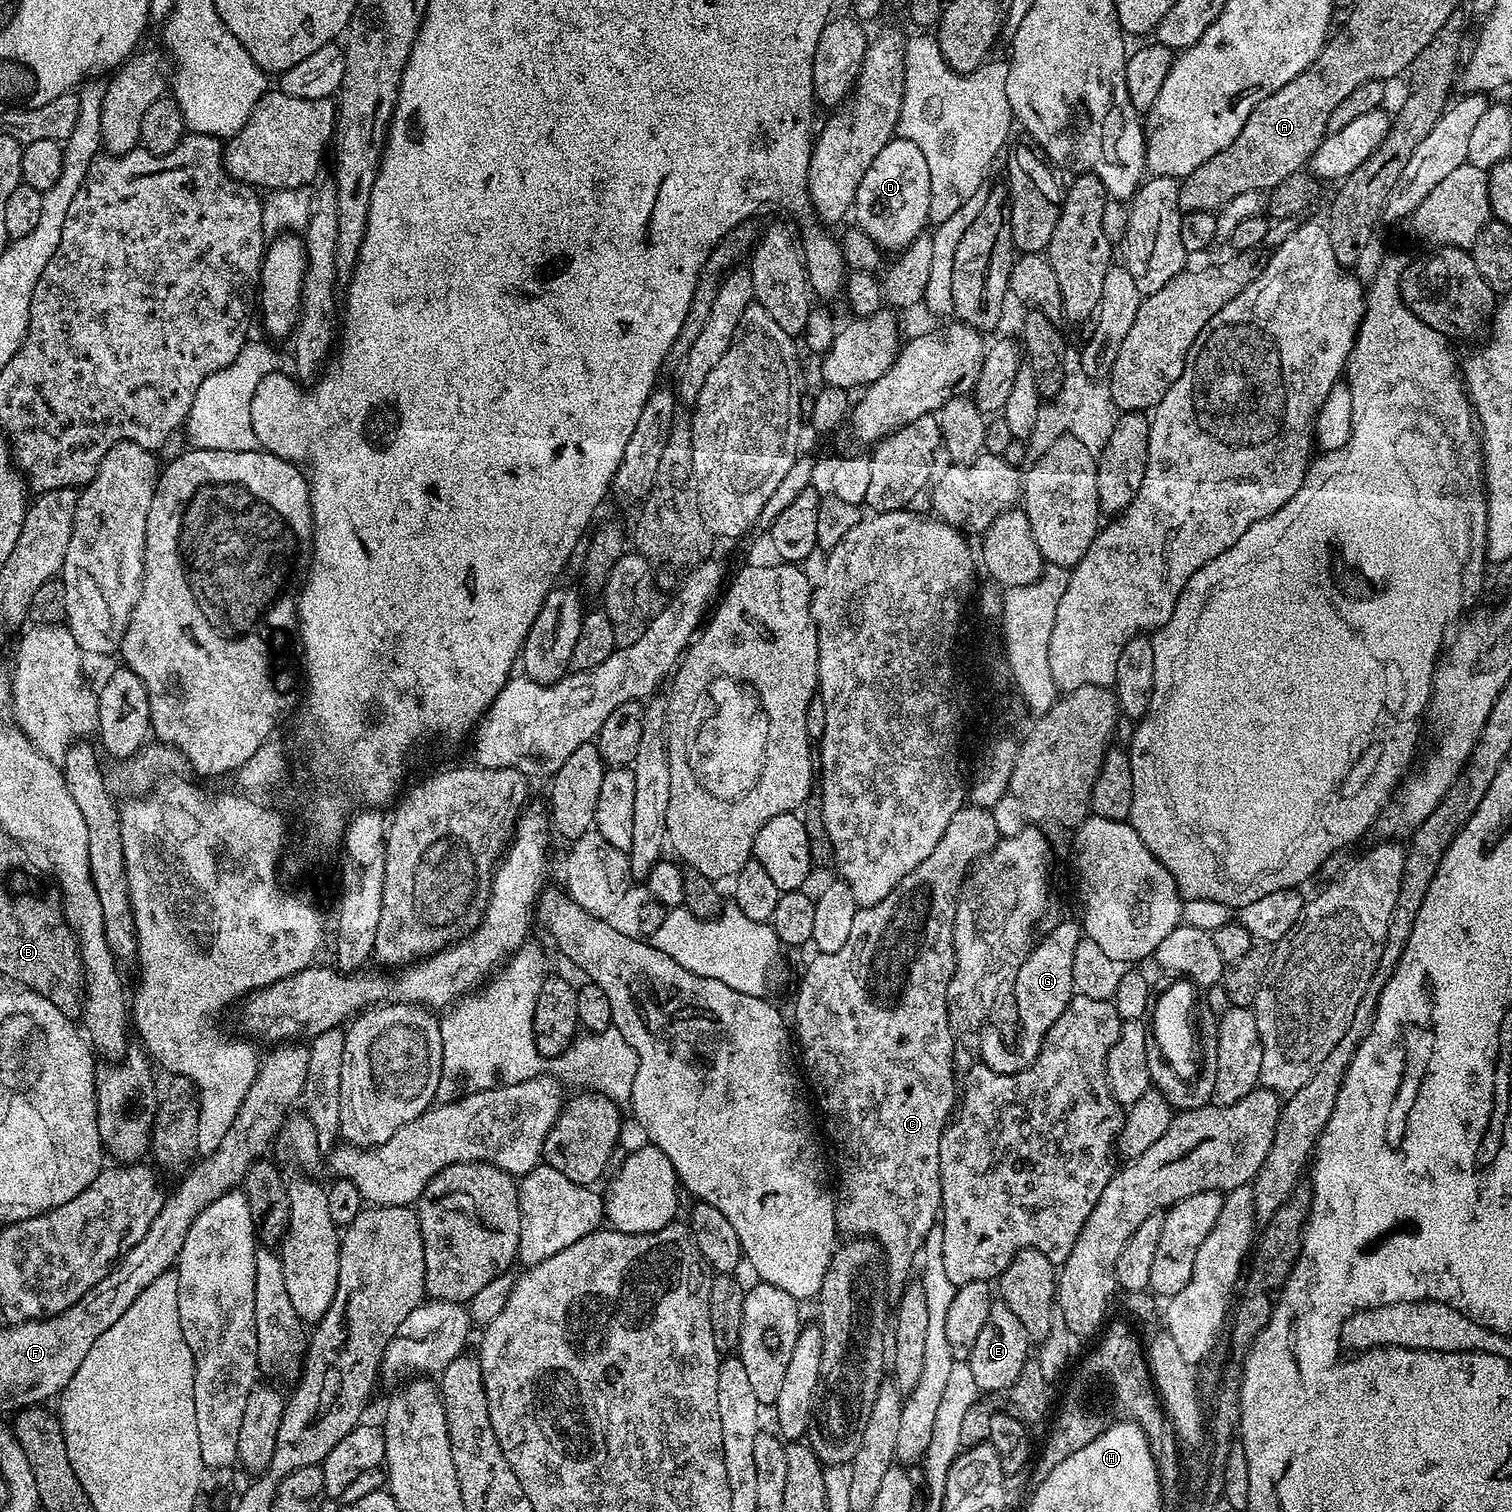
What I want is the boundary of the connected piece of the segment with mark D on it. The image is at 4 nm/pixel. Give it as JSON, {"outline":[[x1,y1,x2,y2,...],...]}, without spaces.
{"outline":[[893,138,878,150,878,154,862,174,862,182,856,190,856,202,854,213,856,212,855,223,881,250,896,248,903,250,911,244,915,236,921,235,925,231,924,224,929,223,927,210,930,206,930,170,926,170,926,158,922,158,922,150,914,146,914,142,903,138]]}

